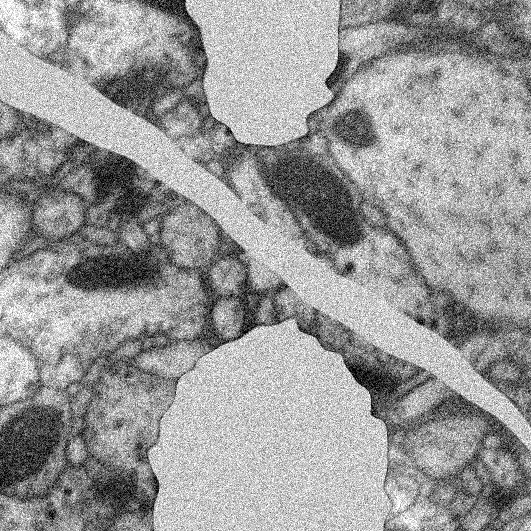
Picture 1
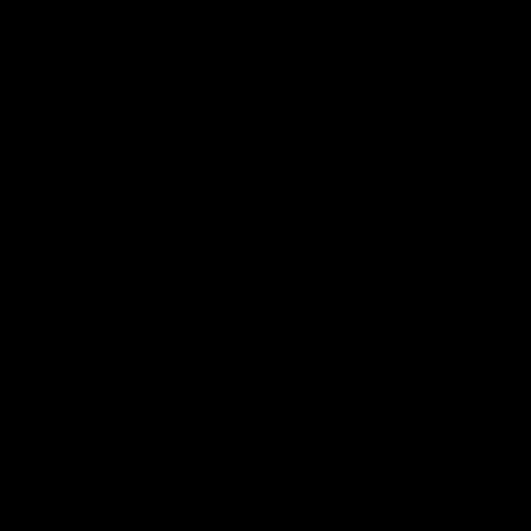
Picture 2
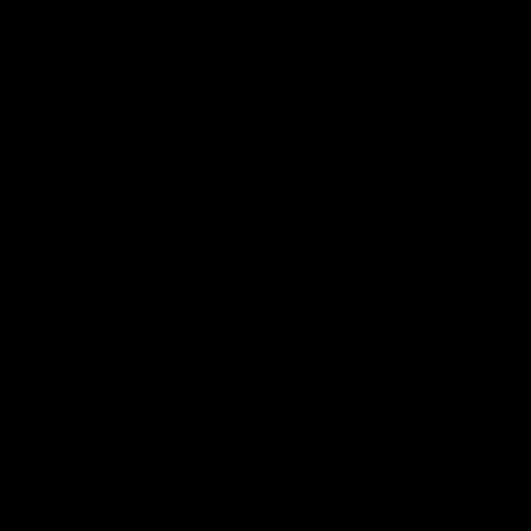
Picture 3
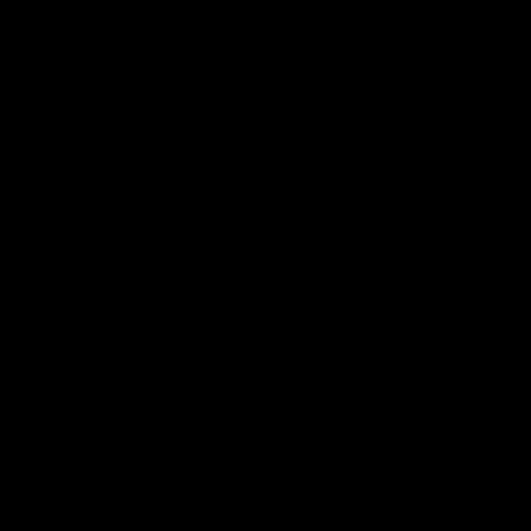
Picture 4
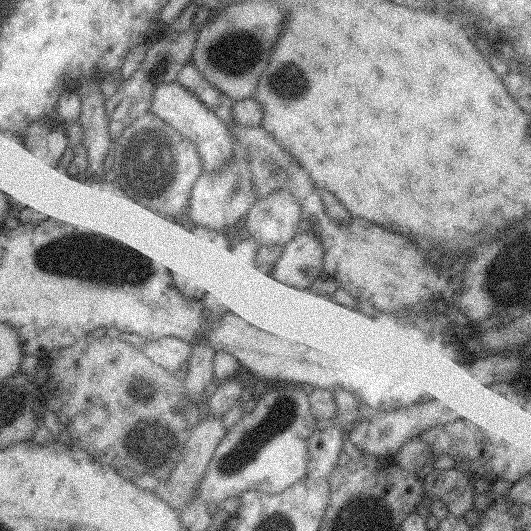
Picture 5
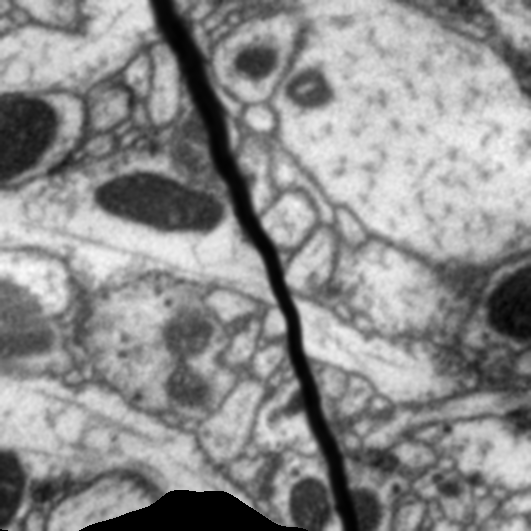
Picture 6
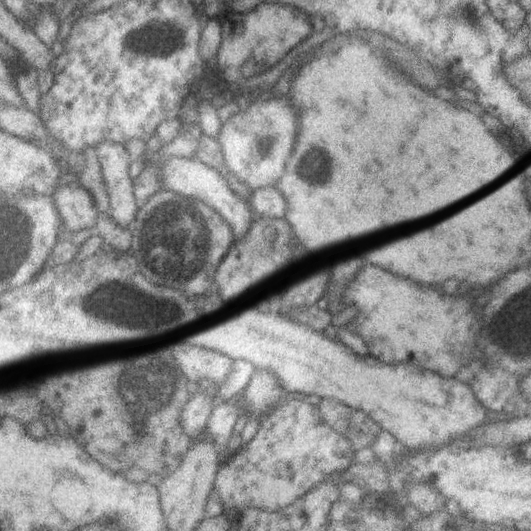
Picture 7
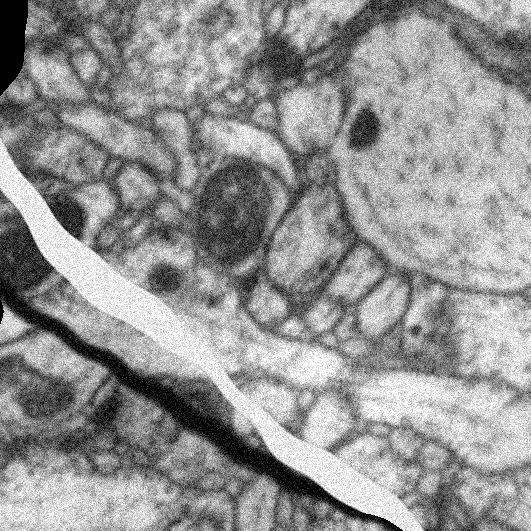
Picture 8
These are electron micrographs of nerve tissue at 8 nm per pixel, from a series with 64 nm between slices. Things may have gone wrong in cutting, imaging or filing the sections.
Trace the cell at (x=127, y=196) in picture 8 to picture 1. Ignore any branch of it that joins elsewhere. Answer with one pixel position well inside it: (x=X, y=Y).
(x=61, y=213)

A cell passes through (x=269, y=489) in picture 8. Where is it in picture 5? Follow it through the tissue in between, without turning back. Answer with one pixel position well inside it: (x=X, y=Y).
(x=179, y=491)

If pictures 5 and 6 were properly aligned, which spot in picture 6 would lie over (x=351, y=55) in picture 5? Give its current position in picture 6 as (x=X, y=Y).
(x=384, y=73)

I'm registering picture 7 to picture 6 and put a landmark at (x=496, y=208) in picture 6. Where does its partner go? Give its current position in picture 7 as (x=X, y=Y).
(x=484, y=239)

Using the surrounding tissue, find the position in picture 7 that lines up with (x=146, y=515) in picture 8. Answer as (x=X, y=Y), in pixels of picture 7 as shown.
(x=76, y=495)

